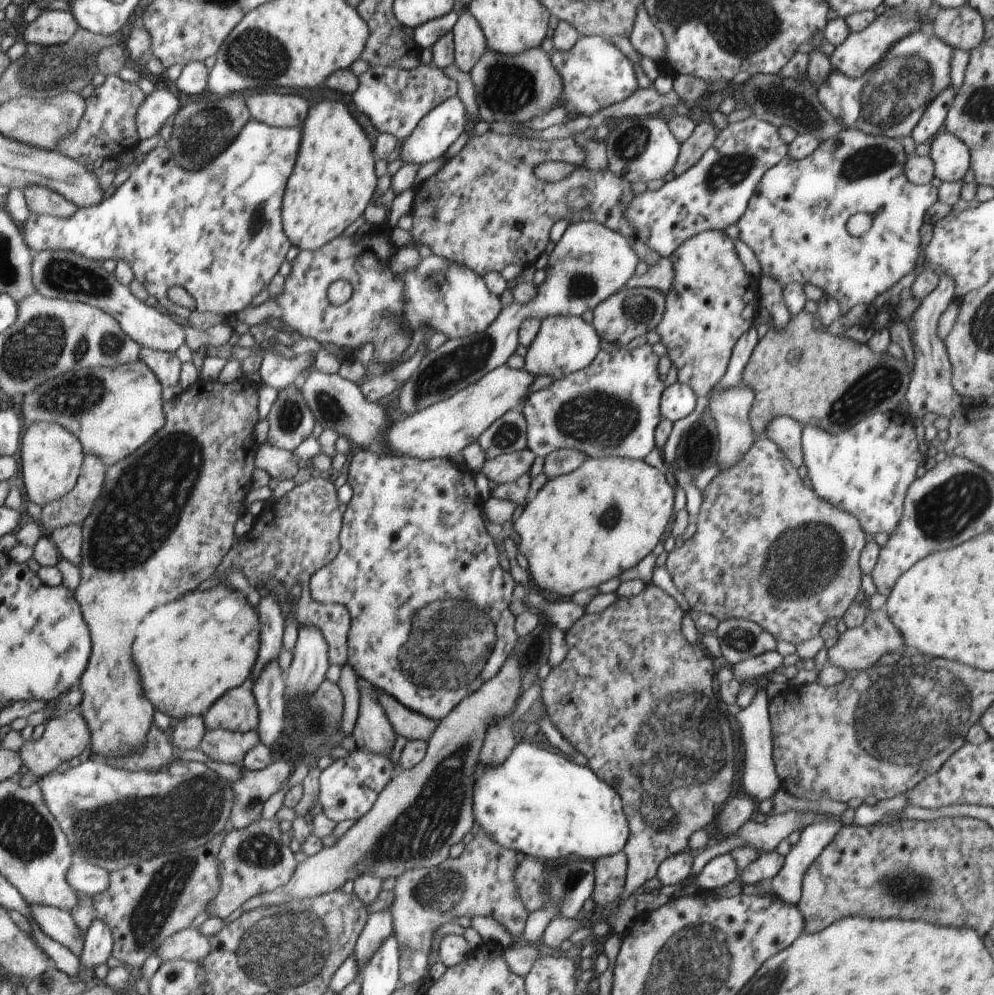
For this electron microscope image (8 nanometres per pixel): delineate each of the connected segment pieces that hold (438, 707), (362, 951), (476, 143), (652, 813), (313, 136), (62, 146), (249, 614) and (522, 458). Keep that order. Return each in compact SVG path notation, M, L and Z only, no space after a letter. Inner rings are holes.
M358 450L348 468L347 483L352 487L352 500L343 513L343 523L339 534L340 550L334 560L317 570L310 579L309 588L314 601L320 603L340 603L351 614L351 628L348 634L347 664L359 677L359 680L375 686L395 698L406 708L430 718L442 720L466 696L476 692L484 682L494 678L500 672L509 655L513 652L519 637L515 630L515 616L508 609L512 600L512 591L516 582L510 571L504 571L498 561L497 545L486 531L482 520L482 500L477 496L476 502L467 496L462 482L474 482L474 473L470 470L458 470L452 466L449 458L418 460L406 455L378 456L374 452Z
M386 908L382 912L370 913L364 930L360 933L355 944L354 954L358 972L360 968L370 962L370 958L376 954L376 950L386 942L386 938L393 933L392 911Z
M490 130L481 136L470 136L455 157L446 161L436 174L416 186L412 206L413 227L408 232L412 236L412 241L406 246L416 248L415 243L419 242L421 246L428 246L430 252L436 256L468 266L470 270L484 277L488 272L502 271L510 264L520 264L523 267L535 264L535 260L544 253L548 241L551 240L549 234L552 225L562 218L568 218L571 222L598 222L625 235L627 239L634 238L636 230L626 218L626 210L634 200L635 194L631 183L618 178L618 175L610 169L604 172L592 172L584 166L584 160L586 160L584 148L570 137L543 141L534 136L528 140L524 136L514 136L511 133L496 134ZM542 160L568 162L576 170L558 184L542 182L534 176L534 166L538 166ZM574 187L584 187L592 192L593 198L588 210L582 212L565 210L566 195Z
M653 583L646 584L644 590L638 595L630 597L619 597L606 610L600 614L585 613L578 622L570 630L565 632L566 645L568 654L566 658L558 666L550 670L548 676L541 681L540 700L547 709L550 720L554 723L554 728L568 741L578 752L582 752L588 759L587 766L590 767L594 774L598 775L602 782L606 782L608 786L613 786L618 792L629 824L629 836L627 843L624 845L623 851L627 858L627 877L622 892L622 903L628 899L631 894L636 894L636 890L646 881L656 876L658 867L661 862L670 855L679 851L687 850L689 846L689 836L696 830L702 830L706 826L712 825L723 808L724 802L728 801L730 790L732 790L732 782L734 782L734 766L732 760L734 758L734 738L728 723L728 716L723 709L723 705L717 701L717 694L714 694L714 662L713 657L706 654L707 651L701 650L695 644L690 644L682 633L682 618L686 612L682 610L676 600L670 596L662 588ZM650 764L650 770L654 770L654 774L650 774L650 778L640 776L640 772L644 772ZM678 770L682 770L680 778L678 778Z
M320 102L302 124L296 164L281 202L283 231L301 250L316 250L339 237L374 201L377 177L372 144L342 102Z
M107 76L105 82L98 86L94 90L94 94L89 97L78 130L74 130L72 134L62 138L62 142L58 142L58 146L56 146L57 151L85 167L93 165L98 158L114 158L124 152L132 152L140 140L136 114L145 99L146 96L140 90L138 82L128 84L128 82L120 80L118 76Z
M219 585L206 592L190 592L182 600L168 602L162 610L154 610L154 614L146 618L146 626L142 626L138 642L134 642L134 664L138 666L138 674L142 674L142 686L146 686L150 702L154 702L156 709L170 716L174 722L190 716L202 717L225 693L242 686L256 664L258 632L262 630L256 612L248 604L238 604L238 620L224 622L216 618L214 608L222 604L222 598L234 598L240 594L232 594L228 590L230 588L226 585Z
M522 447L520 451L486 459L480 473L485 474L491 484L516 482L522 474L529 472L536 457L532 450Z

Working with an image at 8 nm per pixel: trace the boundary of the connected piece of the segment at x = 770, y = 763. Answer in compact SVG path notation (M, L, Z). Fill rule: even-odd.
M759 687L756 696L752 698L752 704L743 708L735 717L741 730L745 748L742 786L748 798L760 803L766 799L773 798L775 793L782 788L782 782L778 778L773 759L769 700L768 696L766 696L766 690Z

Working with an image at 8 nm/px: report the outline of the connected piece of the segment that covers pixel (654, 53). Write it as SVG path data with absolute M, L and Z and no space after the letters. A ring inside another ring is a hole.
M644 2L638 6L636 20L634 20L634 26L628 37L632 46L641 56L648 56L661 66L666 58L666 42L664 42L662 32L650 20Z

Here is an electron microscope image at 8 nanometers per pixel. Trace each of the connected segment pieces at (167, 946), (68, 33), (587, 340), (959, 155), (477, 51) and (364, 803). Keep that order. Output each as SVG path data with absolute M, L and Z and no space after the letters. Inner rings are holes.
M189 927L174 933L158 946L154 956L159 958L162 964L168 960L186 960L186 962L198 962L208 957L210 952L210 936L204 936L196 927Z
M70 11L42 12L36 20L29 22L24 30L24 42L30 45L52 46L68 42L80 24Z
M548 316L540 321L540 328L532 344L527 347L524 370L534 376L552 376L561 379L582 370L600 352L600 338L596 329L578 316Z
M945 130L934 138L929 157L934 163L934 176L942 182L962 180L970 168L969 148L957 136Z
M470 11L460 14L452 30L454 41L454 64L462 72L470 73L472 66L478 62L487 42L480 24Z
M355 749L347 758L332 762L328 768L321 770L319 785L319 802L324 814L334 822L358 820L374 806L378 795L392 780L394 764L390 756L372 754L366 750Z

